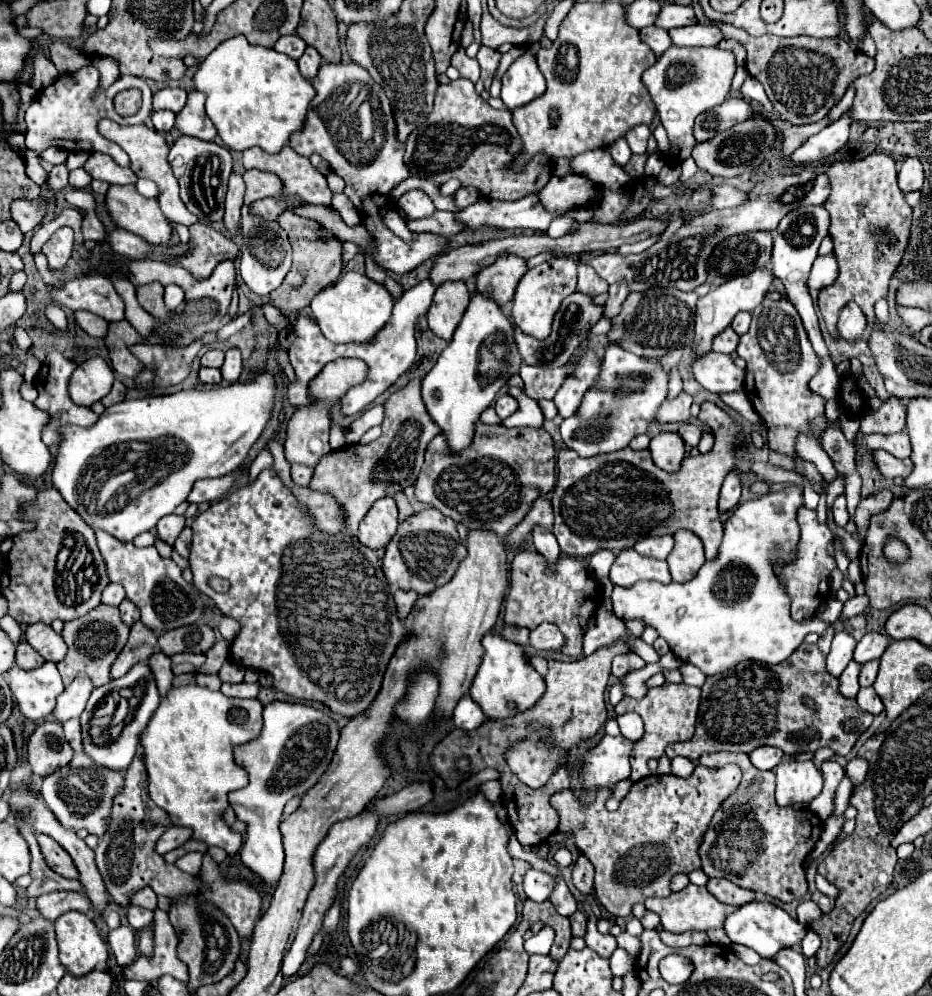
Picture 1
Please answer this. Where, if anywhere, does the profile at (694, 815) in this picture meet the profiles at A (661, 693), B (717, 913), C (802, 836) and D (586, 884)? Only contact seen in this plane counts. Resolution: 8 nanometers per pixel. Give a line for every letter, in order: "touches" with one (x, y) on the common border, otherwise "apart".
A: touches (642, 778)
B: touches (657, 896)
C: touches (719, 805)
D: touches (593, 868)

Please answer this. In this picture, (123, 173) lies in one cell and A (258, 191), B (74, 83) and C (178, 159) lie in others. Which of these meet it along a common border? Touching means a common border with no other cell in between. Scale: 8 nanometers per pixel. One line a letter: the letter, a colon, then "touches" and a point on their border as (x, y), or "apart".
A: apart
B: touches (111, 158)
C: apart

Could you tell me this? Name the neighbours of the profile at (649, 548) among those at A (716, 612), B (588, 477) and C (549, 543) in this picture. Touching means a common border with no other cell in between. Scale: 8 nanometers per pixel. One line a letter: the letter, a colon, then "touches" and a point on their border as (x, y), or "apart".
A: apart
B: touches (652, 536)
C: apart

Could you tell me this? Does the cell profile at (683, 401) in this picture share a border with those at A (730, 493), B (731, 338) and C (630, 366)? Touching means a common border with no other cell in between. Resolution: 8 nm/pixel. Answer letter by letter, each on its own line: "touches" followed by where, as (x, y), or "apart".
A: apart
B: apart
C: touches (657, 409)

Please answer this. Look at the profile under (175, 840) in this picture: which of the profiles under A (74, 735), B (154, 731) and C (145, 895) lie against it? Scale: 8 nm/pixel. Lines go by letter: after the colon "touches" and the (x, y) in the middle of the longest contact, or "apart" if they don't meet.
A: apart
B: touches (184, 826)
C: apart

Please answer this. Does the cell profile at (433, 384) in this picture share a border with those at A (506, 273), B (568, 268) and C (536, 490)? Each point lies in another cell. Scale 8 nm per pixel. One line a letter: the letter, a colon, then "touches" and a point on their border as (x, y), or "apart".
A: touches (488, 295)
B: touches (512, 322)
C: touches (462, 448)

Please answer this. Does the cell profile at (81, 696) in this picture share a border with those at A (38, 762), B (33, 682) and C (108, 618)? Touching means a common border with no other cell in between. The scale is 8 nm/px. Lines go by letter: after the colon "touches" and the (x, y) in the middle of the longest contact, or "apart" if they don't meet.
A: touches (57, 720)
B: touches (56, 701)
C: touches (87, 676)

